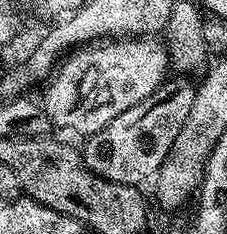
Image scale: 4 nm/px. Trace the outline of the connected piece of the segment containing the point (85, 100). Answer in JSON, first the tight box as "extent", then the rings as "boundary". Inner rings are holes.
{"extent":[43,35,171,135],"boundary":[[[153,35],[98,39],[72,50],[43,85],[43,108],[50,122],[82,135],[98,133],[115,115],[123,115],[127,107],[147,99],[165,82],[168,74],[165,72],[171,69],[166,42],[157,40],[161,39]]]}

